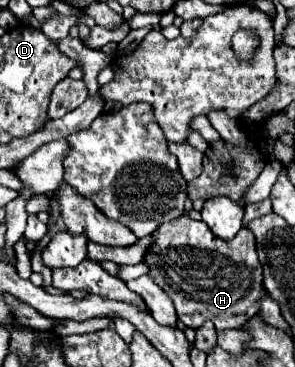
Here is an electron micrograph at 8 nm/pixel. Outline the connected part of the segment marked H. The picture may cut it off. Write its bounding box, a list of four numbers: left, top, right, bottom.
[144,217,264,331]

